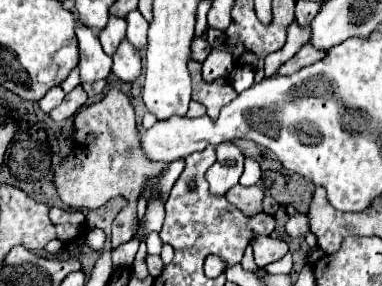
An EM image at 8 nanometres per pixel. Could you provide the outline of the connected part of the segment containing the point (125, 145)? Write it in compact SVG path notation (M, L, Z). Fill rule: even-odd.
M110 89L102 101L80 111L74 125L78 143L76 155L68 155L66 163L56 167L54 183L62 201L72 209L98 209L116 195L124 195L128 199L128 207L124 207L113 221L111 243L115 249L117 242L126 243L137 233L136 199L146 181L156 177L166 165L164 162L152 162L142 153L134 109L120 89Z

